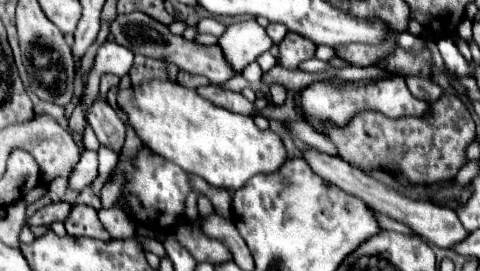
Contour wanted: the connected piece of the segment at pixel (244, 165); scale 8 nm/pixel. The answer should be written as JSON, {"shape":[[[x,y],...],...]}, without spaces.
{"shape":[[[152,80],[152,82],[144,82],[142,86],[136,86],[130,90],[120,90],[118,92],[118,104],[128,114],[130,124],[134,126],[136,134],[140,136],[140,140],[148,148],[152,148],[162,158],[178,164],[182,170],[198,174],[206,182],[220,186],[220,188],[226,188],[230,192],[244,188],[244,184],[248,184],[248,180],[254,174],[278,172],[286,164],[288,152],[286,152],[286,146],[278,134],[274,134],[270,128],[260,130],[250,116],[234,114],[226,108],[220,108],[220,106],[212,104],[210,100],[198,96],[196,90],[182,88],[178,82]]]}

